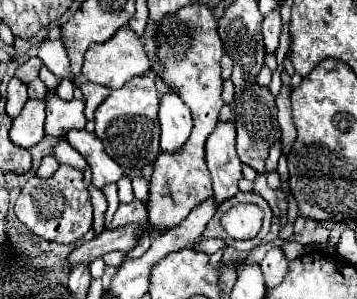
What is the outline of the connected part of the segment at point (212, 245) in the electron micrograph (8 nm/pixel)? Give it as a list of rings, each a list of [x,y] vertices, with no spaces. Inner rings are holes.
[[[210,238],[210,240],[200,240],[200,244],[198,244],[200,248],[194,248],[194,250],[200,250],[200,252],[206,252],[206,254],[214,254],[216,250],[220,250],[220,248],[226,248],[226,244],[222,242],[222,240],[216,240],[216,238]]]

